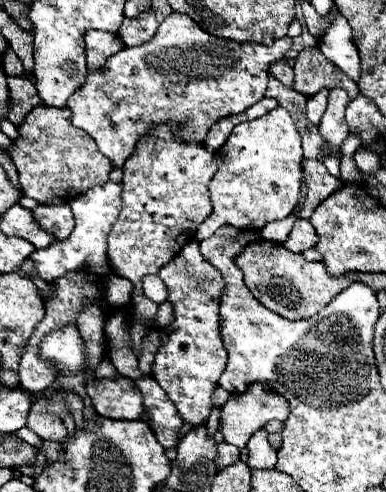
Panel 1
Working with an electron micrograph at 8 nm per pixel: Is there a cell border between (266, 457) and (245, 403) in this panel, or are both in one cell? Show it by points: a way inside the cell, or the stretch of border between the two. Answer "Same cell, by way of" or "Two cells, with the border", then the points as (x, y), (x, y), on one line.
Two cells, with the border (246, 448), (247, 443), (250, 441), (250, 438), (253, 435), (255, 435), (255, 433), (257, 433), (257, 431), (260, 428), (265, 427)

